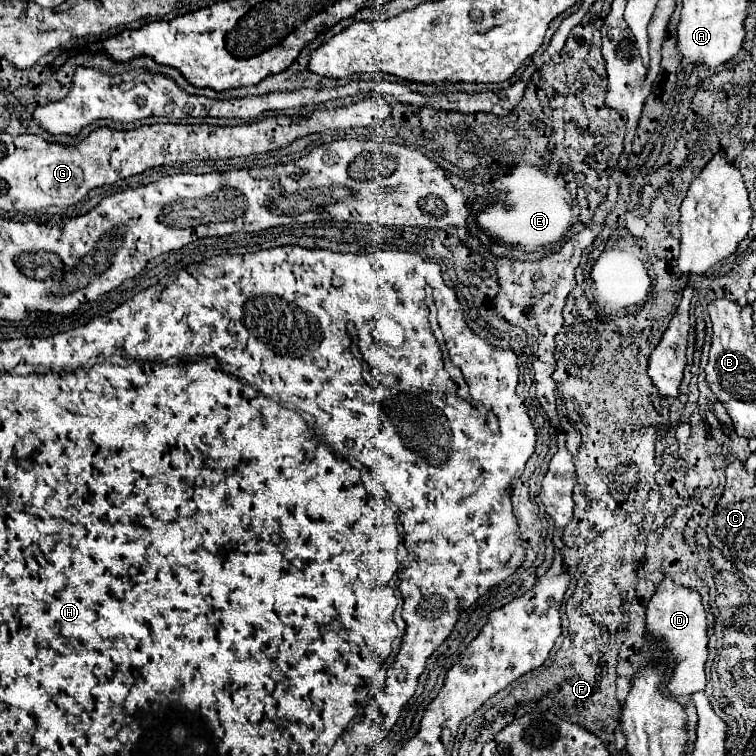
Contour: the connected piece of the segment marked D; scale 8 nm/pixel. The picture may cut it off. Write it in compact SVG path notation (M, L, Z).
M665 577L653 597L647 603L647 633L653 639L665 641L669 653L675 657L677 665L673 677L667 685L673 697L679 695L693 695L695 691L703 691L707 677L705 677L705 661L707 661L707 617L701 605L699 591L691 587L675 585L671 577Z

